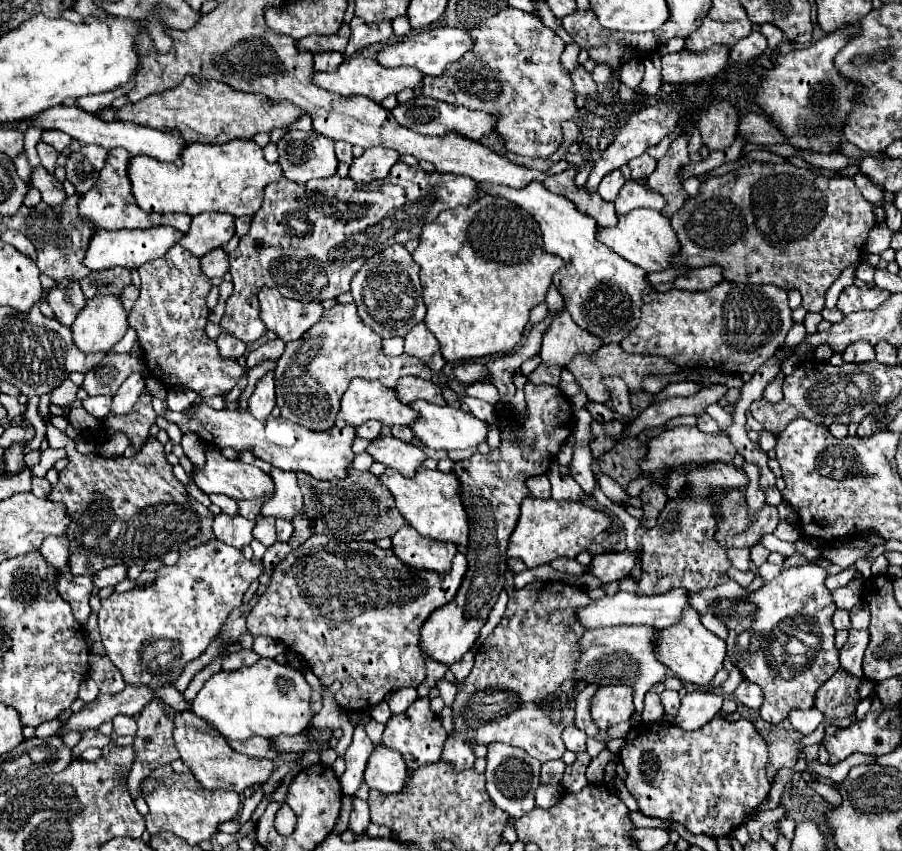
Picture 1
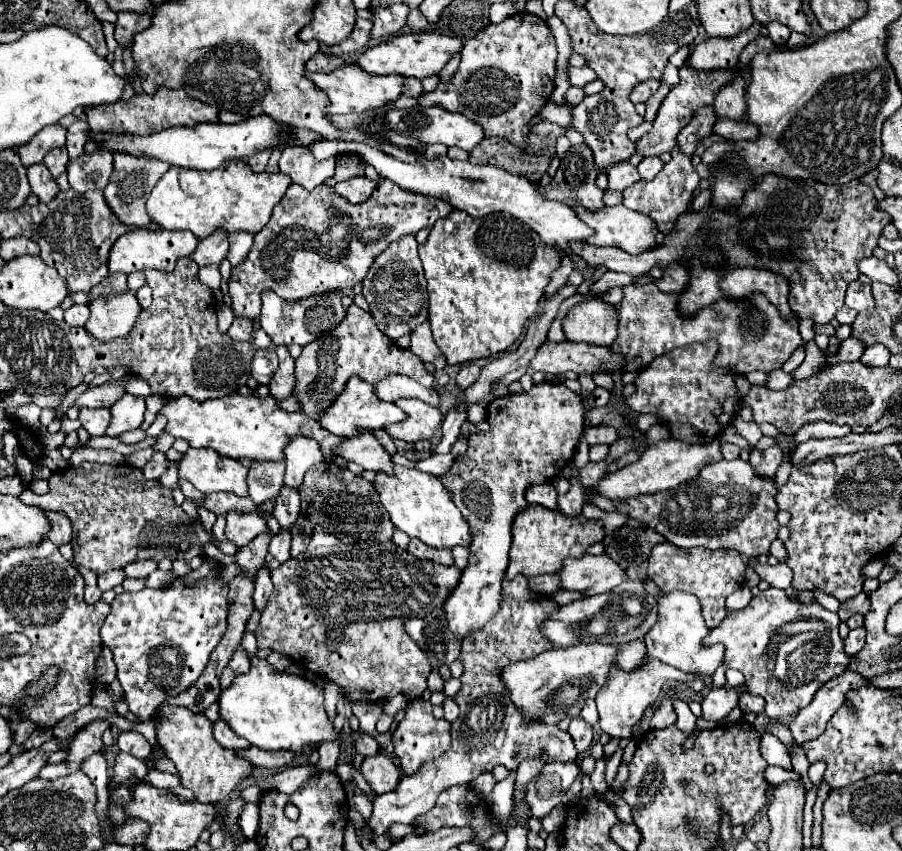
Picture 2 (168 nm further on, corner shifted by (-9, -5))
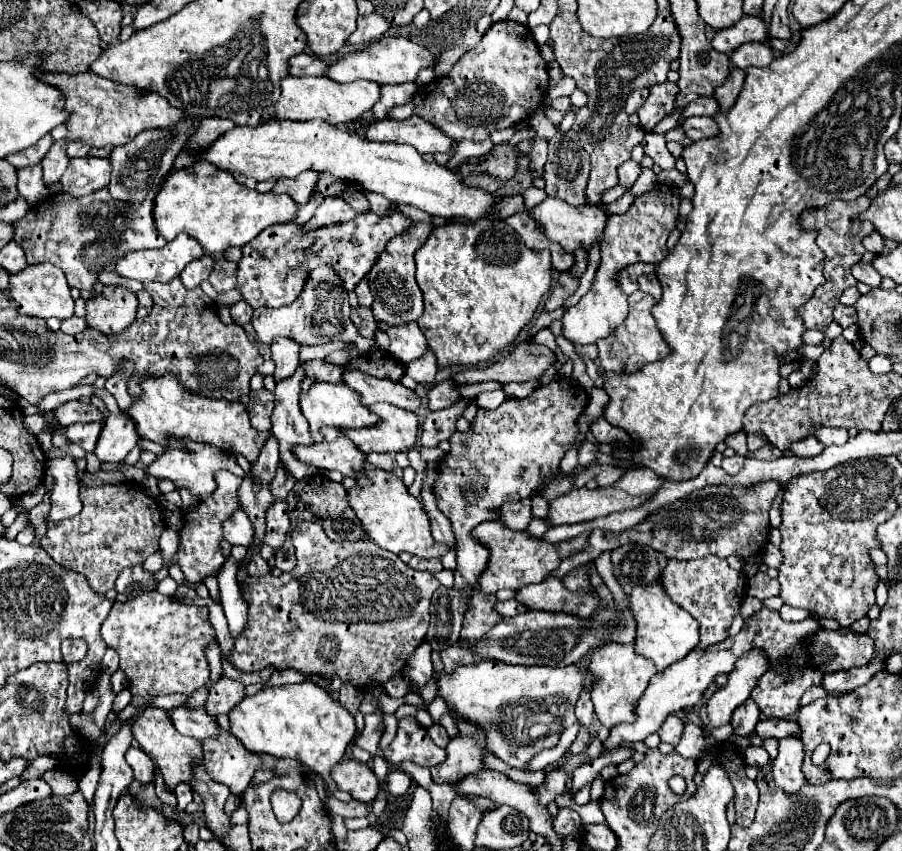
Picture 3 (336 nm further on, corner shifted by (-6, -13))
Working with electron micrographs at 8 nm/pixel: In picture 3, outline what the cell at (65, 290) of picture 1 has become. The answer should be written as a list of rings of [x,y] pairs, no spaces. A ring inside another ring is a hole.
[[[69,317],[65,321],[61,321],[61,331],[63,333],[69,333],[69,335],[75,335],[75,333],[81,333],[85,329],[85,319],[83,317]]]

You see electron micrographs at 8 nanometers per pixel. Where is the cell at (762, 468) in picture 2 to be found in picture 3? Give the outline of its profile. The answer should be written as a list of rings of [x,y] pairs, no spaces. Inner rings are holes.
[[[811,435],[811,437],[803,439],[803,441],[793,443],[793,445],[789,447],[789,451],[785,451],[785,455],[791,455],[791,453],[793,453],[793,455],[797,455],[797,457],[801,457],[801,455],[803,455],[803,457],[811,457],[811,455],[819,455],[823,449],[825,449],[825,445]]]

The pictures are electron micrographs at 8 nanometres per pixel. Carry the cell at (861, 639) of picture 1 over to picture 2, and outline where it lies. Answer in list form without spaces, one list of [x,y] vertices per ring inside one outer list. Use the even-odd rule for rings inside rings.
[[[846,667],[840,677],[834,677],[830,679],[830,683],[826,683],[826,687],[820,687],[810,707],[804,707],[790,717],[788,725],[794,741],[802,745],[810,739],[818,739],[818,735],[822,735],[822,731],[826,729],[826,723],[832,719],[834,711],[838,711],[838,707],[842,707],[842,703],[846,701],[846,693],[862,685],[868,685],[868,679]]]

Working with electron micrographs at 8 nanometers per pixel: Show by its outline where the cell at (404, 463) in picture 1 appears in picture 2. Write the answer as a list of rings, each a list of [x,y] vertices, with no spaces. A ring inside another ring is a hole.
[[[362,431],[356,437],[344,439],[334,451],[344,459],[362,465],[364,469],[384,471],[388,475],[394,475],[392,455],[386,453],[386,449],[380,445],[380,441],[374,437],[372,431]]]

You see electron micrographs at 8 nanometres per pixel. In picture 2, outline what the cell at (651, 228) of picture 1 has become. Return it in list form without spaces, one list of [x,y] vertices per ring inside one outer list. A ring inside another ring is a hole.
[[[616,205],[616,207],[604,207],[602,211],[586,211],[584,207],[574,207],[574,211],[578,213],[578,217],[596,231],[594,237],[590,237],[586,243],[590,245],[598,245],[598,247],[620,247],[630,255],[640,255],[646,253],[648,249],[654,249],[658,245],[658,227],[654,227],[654,221],[648,215],[638,215],[636,211],[630,211],[624,205]]]

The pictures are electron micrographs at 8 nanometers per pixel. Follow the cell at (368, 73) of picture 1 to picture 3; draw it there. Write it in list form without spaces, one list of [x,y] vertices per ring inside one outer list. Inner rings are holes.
[[[283,77],[281,79],[281,97],[267,109],[267,115],[261,121],[269,119],[289,119],[289,121],[311,121],[323,119],[329,125],[341,125],[349,121],[361,119],[365,111],[369,111],[381,97],[379,85],[371,81],[353,81],[353,83],[337,83],[327,77]]]

